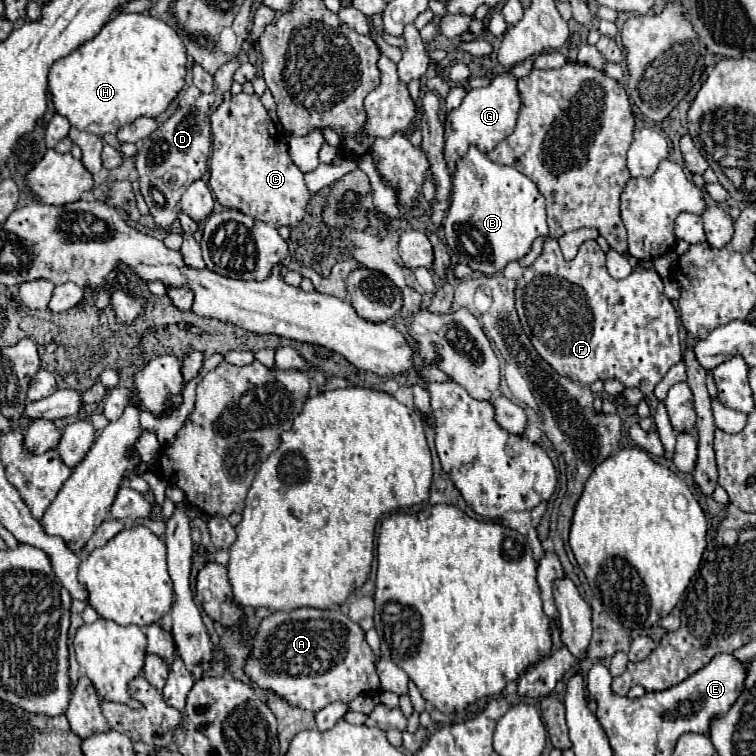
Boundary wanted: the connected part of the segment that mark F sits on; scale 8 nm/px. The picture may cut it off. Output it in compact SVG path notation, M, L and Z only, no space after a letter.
M554 238L544 242L542 254L526 268L516 286L516 310L524 332L536 352L560 374L572 380L592 384L594 380L618 380L628 388L640 388L652 396L654 386L664 378L670 366L682 360L678 338L678 312L664 296L662 278L654 270L634 270L624 280L616 280L606 270L604 252L596 240L586 240L576 258L564 260Z

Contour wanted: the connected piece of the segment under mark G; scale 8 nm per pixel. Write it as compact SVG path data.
M504 72L492 80L490 86L470 90L462 104L444 118L444 160L450 170L454 170L456 162L466 156L470 142L480 152L490 152L498 142L508 138L514 132L516 118L520 110L520 94L518 94L518 78L510 72Z

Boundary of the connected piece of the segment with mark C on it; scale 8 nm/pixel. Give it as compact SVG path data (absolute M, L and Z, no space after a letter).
M236 94L232 100L222 102L212 114L210 114L210 124L212 124L212 156L210 156L210 182L208 186L212 188L216 200L224 208L234 208L244 214L248 214L254 220L266 222L274 228L280 226L290 226L294 228L302 218L306 204L310 200L310 192L304 182L302 170L292 162L288 154L288 144L284 134L274 126L270 120L266 108L262 106L260 98L256 94Z

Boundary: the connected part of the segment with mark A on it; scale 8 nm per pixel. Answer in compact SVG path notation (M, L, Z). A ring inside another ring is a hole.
M298 608L292 612L272 612L262 618L256 636L250 640L252 652L246 658L244 672L246 676L262 690L268 690L284 698L290 706L316 712L330 702L352 702L364 692L379 692L380 682L376 674L376 656L366 642L366 632L352 622L340 608L316 610L316 608Z

